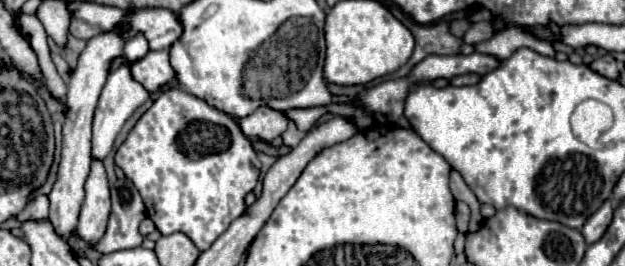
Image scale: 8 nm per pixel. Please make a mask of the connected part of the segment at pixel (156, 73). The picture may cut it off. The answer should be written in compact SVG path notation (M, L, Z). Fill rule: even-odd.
M169 50L149 52L141 62L135 62L133 78L137 78L137 82L141 82L149 92L157 92L175 82L175 70L169 62Z

